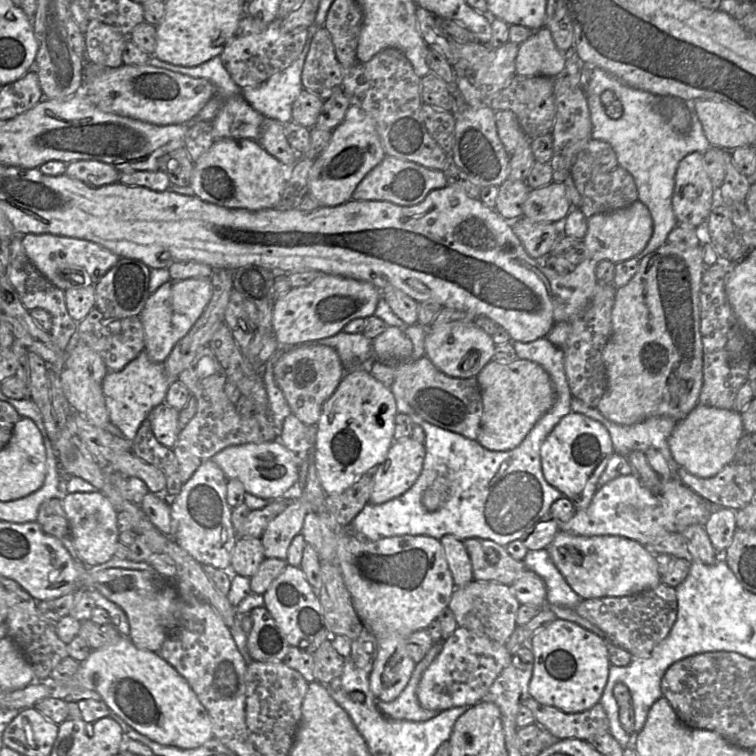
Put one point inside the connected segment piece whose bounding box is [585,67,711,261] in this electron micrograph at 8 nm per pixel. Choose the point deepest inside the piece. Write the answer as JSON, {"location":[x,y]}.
{"location":[646,145]}

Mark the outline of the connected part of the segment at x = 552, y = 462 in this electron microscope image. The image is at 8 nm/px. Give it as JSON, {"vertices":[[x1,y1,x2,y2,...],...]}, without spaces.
{"vertices":[[570,412,541,445,541,465,546,481,569,498,577,510,587,508,598,489,598,480,614,453,607,429,582,414]]}

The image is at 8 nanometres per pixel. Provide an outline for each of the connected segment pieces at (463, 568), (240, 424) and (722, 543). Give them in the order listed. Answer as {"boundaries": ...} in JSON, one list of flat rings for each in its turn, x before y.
{"boundaries":[[[446,534,440,539,440,542,444,549,455,588,468,584,473,580,473,573,471,559,464,541,452,534]],[[208,345,198,351,194,360,179,374,177,380,187,387,197,402,195,415,182,428,172,448,183,484,191,478,202,463,226,447,277,440,277,430,270,421,270,414,254,413,248,418,238,414,235,404,228,399,224,391,227,382,225,370]],[[724,507,715,508,705,525,711,543,718,553,724,552,731,545,736,528,736,512]]]}

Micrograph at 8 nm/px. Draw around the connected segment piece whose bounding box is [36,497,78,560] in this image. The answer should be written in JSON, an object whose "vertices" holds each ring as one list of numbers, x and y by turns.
{"vertices":[[61,497,48,499,40,505,36,522,44,533,57,538,68,550,73,559,78,560]]}

